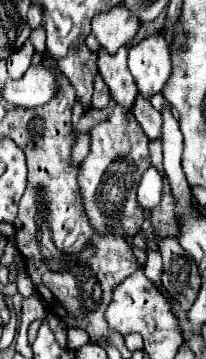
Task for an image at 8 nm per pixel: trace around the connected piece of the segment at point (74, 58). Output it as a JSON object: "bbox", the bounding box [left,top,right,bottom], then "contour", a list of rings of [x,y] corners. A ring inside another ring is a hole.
{"bbox":[58,45,96,111],"contour":[[[86,45],[78,49],[78,53],[70,53],[70,57],[58,59],[60,71],[68,77],[72,87],[76,89],[78,101],[82,103],[84,111],[92,109],[92,93],[94,93],[94,75],[96,69],[96,53],[92,53]]]}

